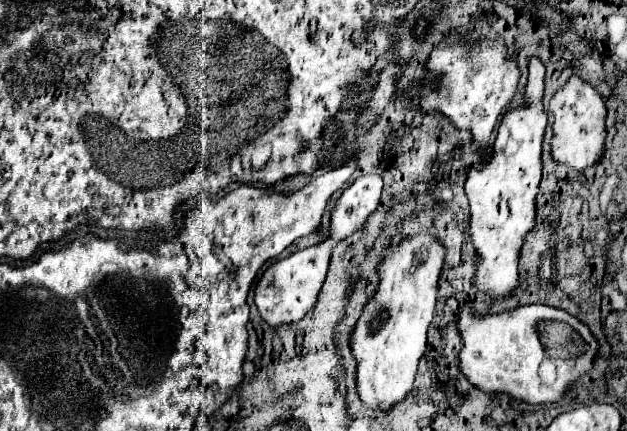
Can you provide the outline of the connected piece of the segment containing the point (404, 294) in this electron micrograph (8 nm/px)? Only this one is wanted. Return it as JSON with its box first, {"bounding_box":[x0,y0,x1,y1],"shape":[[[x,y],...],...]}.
{"bounding_box":[351,234,445,410],"shape":[[[421,234],[417,238],[403,240],[401,244],[387,248],[387,256],[379,266],[381,282],[377,288],[377,294],[365,306],[351,334],[351,348],[357,360],[357,388],[365,404],[377,404],[381,410],[387,410],[393,404],[401,402],[411,392],[413,378],[417,374],[417,366],[427,344],[427,328],[431,324],[433,310],[435,310],[437,280],[443,270],[443,258],[445,258],[445,248],[429,234]]]}

